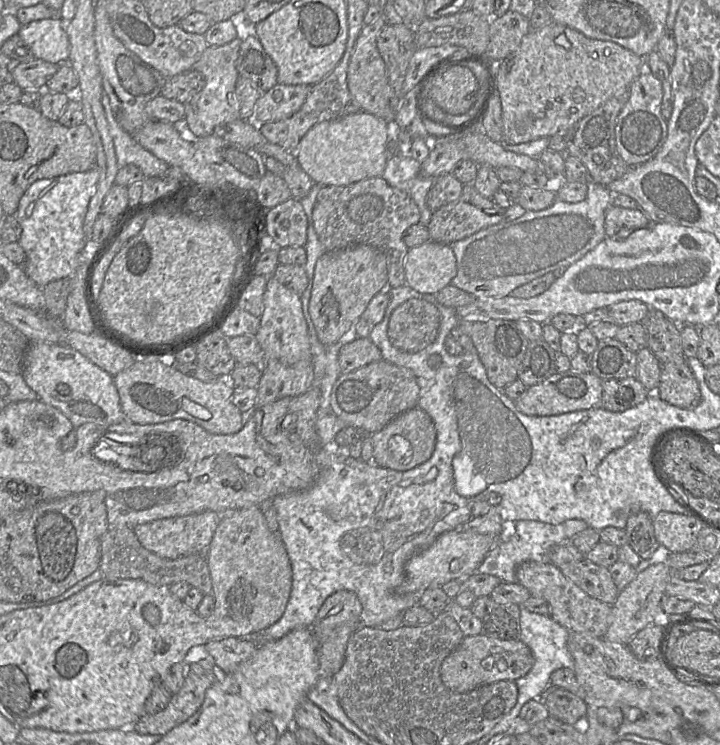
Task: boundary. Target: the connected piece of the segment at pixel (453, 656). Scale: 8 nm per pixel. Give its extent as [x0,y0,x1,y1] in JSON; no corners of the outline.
[440,633,534,693]

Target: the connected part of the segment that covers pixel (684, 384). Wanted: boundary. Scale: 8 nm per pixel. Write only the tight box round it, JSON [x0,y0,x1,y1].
[655,357,701,408]

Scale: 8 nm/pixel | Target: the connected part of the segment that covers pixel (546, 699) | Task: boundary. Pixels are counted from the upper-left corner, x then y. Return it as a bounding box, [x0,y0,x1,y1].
[540,685,587,725]

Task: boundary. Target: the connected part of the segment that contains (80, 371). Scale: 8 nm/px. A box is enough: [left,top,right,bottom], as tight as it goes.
[21,342,126,427]

